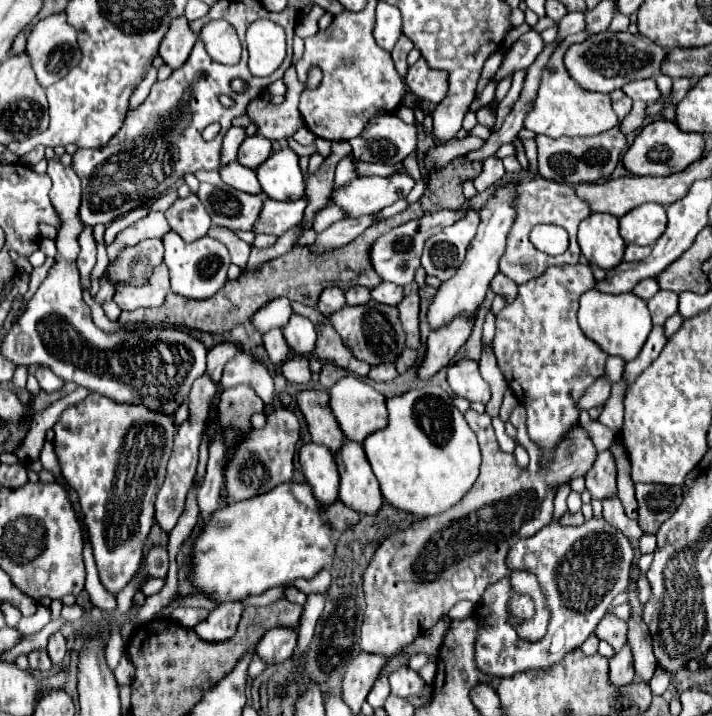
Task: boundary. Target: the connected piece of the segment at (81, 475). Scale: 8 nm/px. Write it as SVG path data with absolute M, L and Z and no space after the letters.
M90 392L80 404L68 406L60 420L54 424L54 448L60 460L60 468L68 484L78 492L84 522L90 534L96 566L100 572L100 582L114 594L118 594L138 570L142 558L144 540L154 522L154 500L158 488L164 482L166 462L172 452L172 440L176 426L172 418L150 412L142 404L118 404L98 392Z

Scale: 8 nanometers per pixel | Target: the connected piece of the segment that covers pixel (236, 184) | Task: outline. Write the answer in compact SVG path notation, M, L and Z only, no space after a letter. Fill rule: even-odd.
M238 160L222 166L220 168L220 178L236 190L242 190L242 192L248 192L248 194L262 194L260 184L256 180L256 172L238 164Z

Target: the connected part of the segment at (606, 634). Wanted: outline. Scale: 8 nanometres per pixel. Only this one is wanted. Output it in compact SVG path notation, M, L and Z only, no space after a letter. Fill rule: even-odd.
M608 612L600 620L600 624L596 628L596 636L600 640L606 640L618 652L624 646L624 642L626 642L626 622L624 620L618 620L612 612Z

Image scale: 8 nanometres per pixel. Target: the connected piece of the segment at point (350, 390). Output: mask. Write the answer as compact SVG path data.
M352 374L342 376L330 388L330 408L334 412L334 418L338 420L338 426L344 432L344 436L352 442L358 442L358 444L362 444L362 440L366 436L370 436L372 432L376 432L378 428L384 428L388 424L386 398L380 392L376 392L370 384L362 382L360 378L356 378Z

